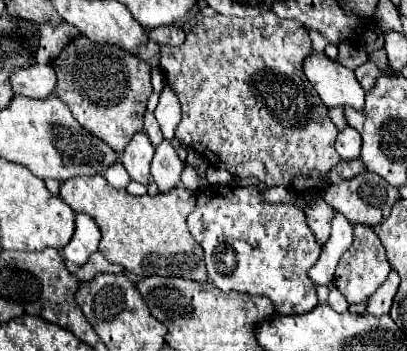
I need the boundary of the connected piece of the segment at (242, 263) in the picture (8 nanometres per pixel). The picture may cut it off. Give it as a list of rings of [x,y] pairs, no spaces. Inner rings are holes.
[[[210,185],[196,191],[196,207],[188,215],[188,229],[204,249],[204,261],[210,281],[220,291],[240,291],[268,297],[278,315],[306,313],[318,305],[314,283],[308,279],[308,269],[318,261],[320,245],[306,225],[306,215],[296,203],[268,203],[258,187],[220,187]]]

